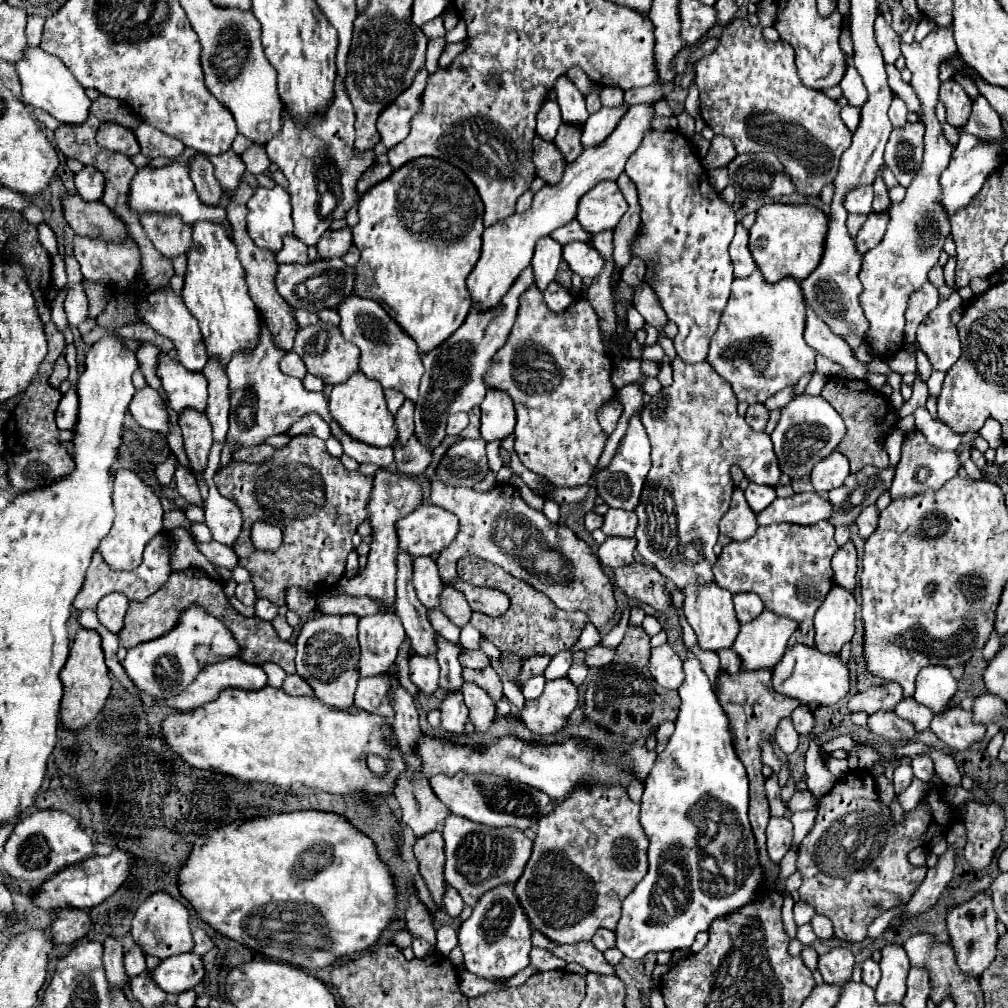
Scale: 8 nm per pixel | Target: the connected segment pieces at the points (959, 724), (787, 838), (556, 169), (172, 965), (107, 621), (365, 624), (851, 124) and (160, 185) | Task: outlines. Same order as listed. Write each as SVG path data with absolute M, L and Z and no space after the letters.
M960 706L946 708L940 712L940 716L934 716L930 728L944 744L954 750L970 750L986 736L986 726L976 724L972 720L972 712Z
M786 816L770 818L770 824L766 828L766 836L768 836L768 842L766 842L768 844L768 856L774 862L780 862L792 844L792 822L790 822L790 818L786 818Z
M540 136L534 138L532 160L536 166L536 176L546 180L548 184L558 184L564 168L568 166L568 162L564 162L564 154L556 148L556 144L540 140Z
M186 952L162 960L160 966L150 972L150 976L164 992L180 994L198 986L206 976L206 968L202 956Z
M110 592L98 604L98 620L112 632L120 632L124 624L124 614L128 608L128 598L120 592Z
M378 612L374 616L360 618L360 676L378 676L386 672L394 664L404 638L404 626L394 612Z
M844 106L842 112L840 112L840 116L842 116L842 120L844 120L844 124L848 126L850 132L854 132L858 128L858 124L860 124L860 108Z
M168 164L162 168L142 168L132 178L132 188L128 192L128 208L136 212L136 216L144 214L178 214L186 224L194 224L196 220L212 220L212 208L204 206L196 194L194 182L190 180L188 166Z

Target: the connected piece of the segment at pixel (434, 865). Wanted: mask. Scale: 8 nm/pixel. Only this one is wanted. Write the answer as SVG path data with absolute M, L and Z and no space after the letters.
M430 832L428 836L420 836L416 838L416 844L414 844L414 856L418 860L418 866L420 866L420 874L422 878L426 880L426 886L434 898L436 904L442 904L442 894L444 894L444 838L442 838L442 832Z

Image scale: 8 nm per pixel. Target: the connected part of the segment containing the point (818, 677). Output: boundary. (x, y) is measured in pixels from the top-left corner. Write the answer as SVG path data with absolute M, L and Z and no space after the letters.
M796 644L796 646L788 648L784 658L772 668L772 684L780 694L792 696L792 698L796 698L802 704L808 704L812 708L830 706L830 704L840 702L848 694L848 690L850 690L850 668L840 658L840 654L828 656L828 654L822 654L814 646Z

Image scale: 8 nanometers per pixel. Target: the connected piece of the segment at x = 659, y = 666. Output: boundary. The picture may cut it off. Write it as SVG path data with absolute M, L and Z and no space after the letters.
M662 644L658 648L652 648L650 672L652 672L654 680L668 690L678 690L680 684L684 682L682 658L672 650L670 644Z

